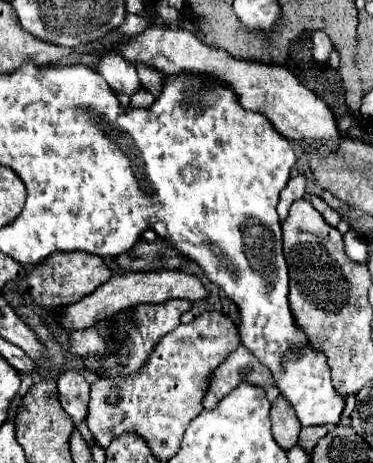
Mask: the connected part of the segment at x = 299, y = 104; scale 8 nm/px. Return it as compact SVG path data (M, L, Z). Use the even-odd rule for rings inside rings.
M150 25L128 45L116 47L116 51L120 51L130 63L140 61L150 67L154 65L164 75L176 75L182 71L214 75L216 79L224 81L236 91L244 109L266 115L272 121L272 125L292 143L296 151L302 151L306 147L304 141L320 141L320 157L328 157L328 153L334 153L336 145L340 145L340 133L336 129L336 119L332 111L322 99L318 99L308 87L304 87L290 69L280 69L280 65L258 63L248 59L234 59L222 49L204 45L202 41L198 41L198 37L194 37L194 33L182 27Z

